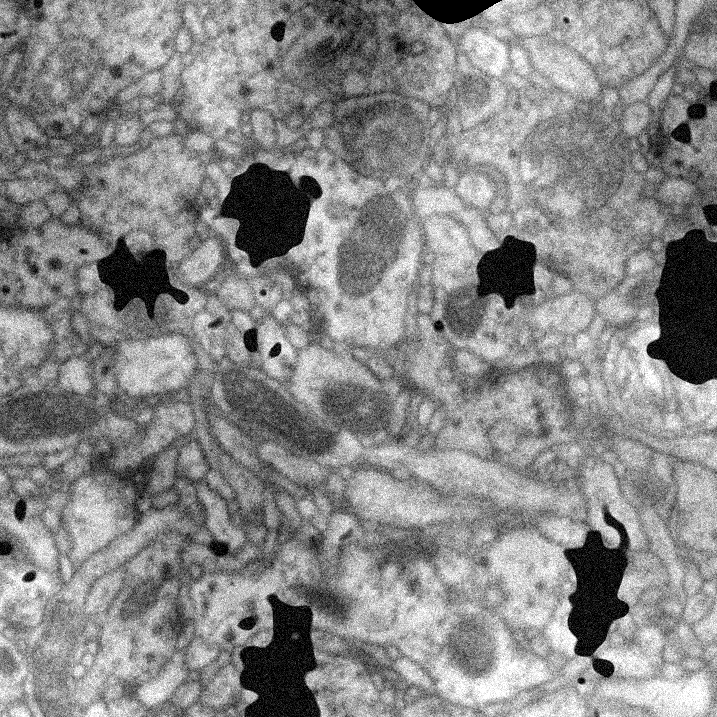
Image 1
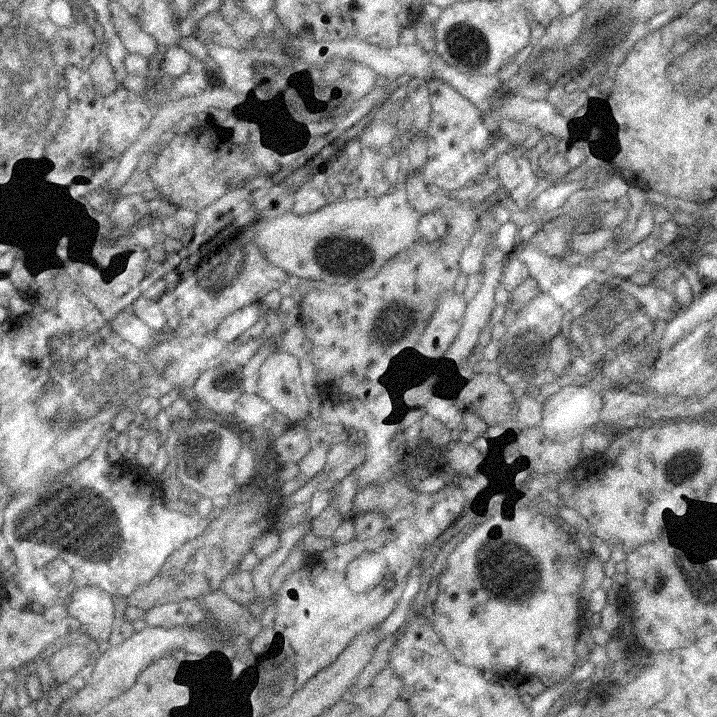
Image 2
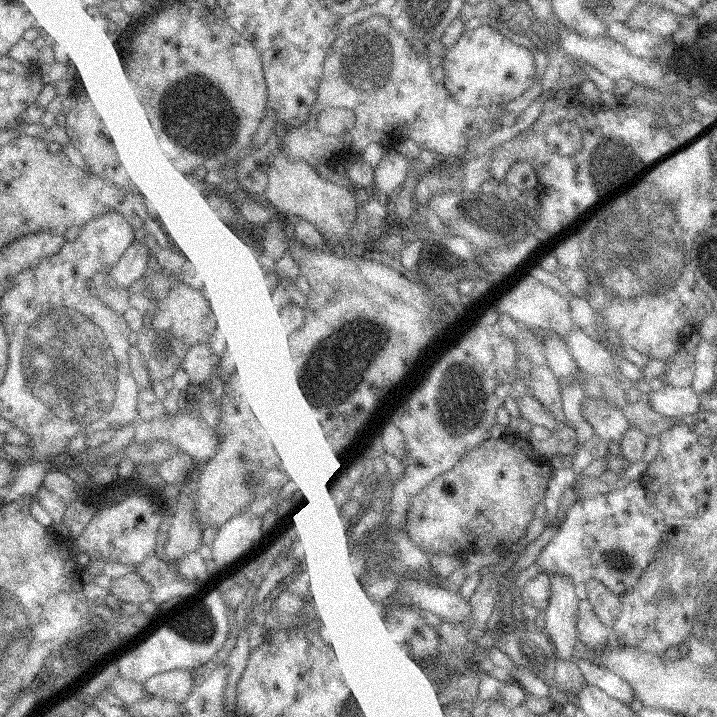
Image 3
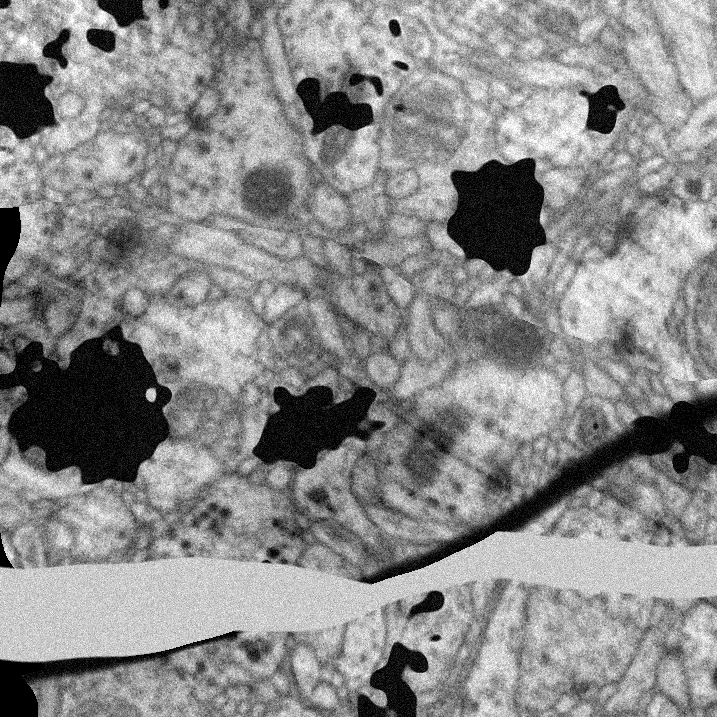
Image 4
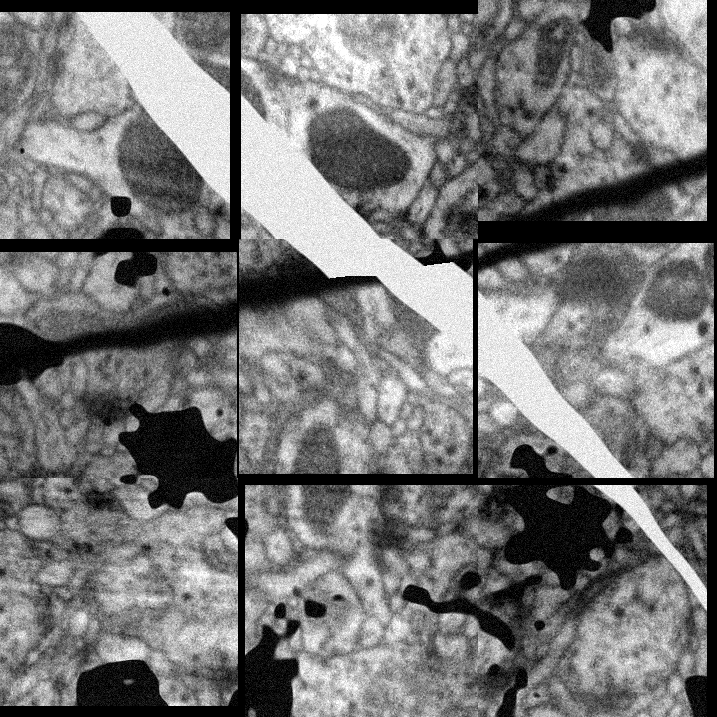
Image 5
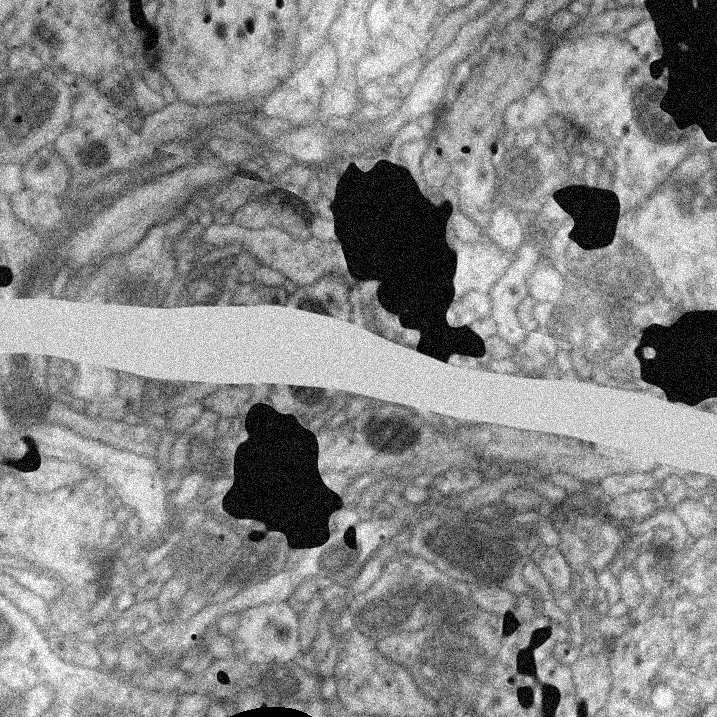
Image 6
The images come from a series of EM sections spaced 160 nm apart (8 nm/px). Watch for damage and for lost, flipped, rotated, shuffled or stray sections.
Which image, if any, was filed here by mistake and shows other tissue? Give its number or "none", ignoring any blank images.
none

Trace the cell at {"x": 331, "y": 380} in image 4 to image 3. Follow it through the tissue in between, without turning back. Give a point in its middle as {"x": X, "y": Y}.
{"x": 163, "y": 353}

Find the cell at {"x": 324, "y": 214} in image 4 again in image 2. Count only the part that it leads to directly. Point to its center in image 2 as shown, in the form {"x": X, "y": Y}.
{"x": 381, "y": 498}

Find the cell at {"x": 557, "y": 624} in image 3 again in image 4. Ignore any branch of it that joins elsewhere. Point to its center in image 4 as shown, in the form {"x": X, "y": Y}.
{"x": 672, "y": 679}

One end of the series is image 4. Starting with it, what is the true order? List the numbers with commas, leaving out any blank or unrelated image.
4, 3, 2, 6, 1, 5

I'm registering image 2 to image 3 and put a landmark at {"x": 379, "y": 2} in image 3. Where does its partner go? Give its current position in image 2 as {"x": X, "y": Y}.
{"x": 315, "y": 695}

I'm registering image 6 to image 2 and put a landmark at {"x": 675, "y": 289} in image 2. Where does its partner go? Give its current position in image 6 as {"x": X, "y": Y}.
{"x": 75, "y": 386}

